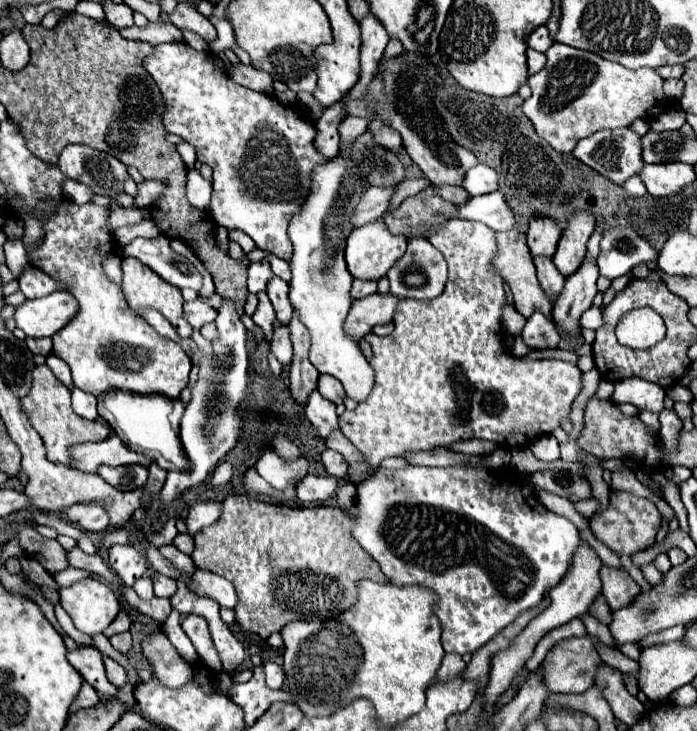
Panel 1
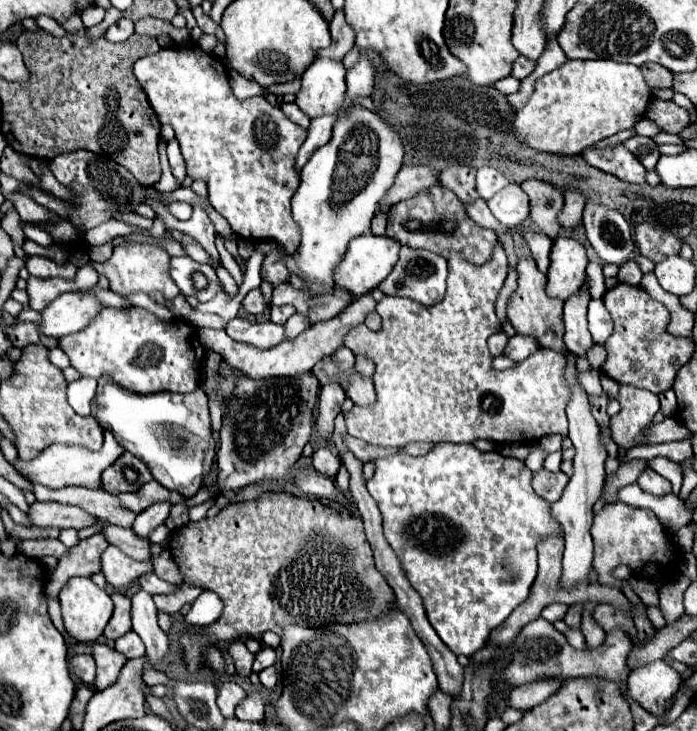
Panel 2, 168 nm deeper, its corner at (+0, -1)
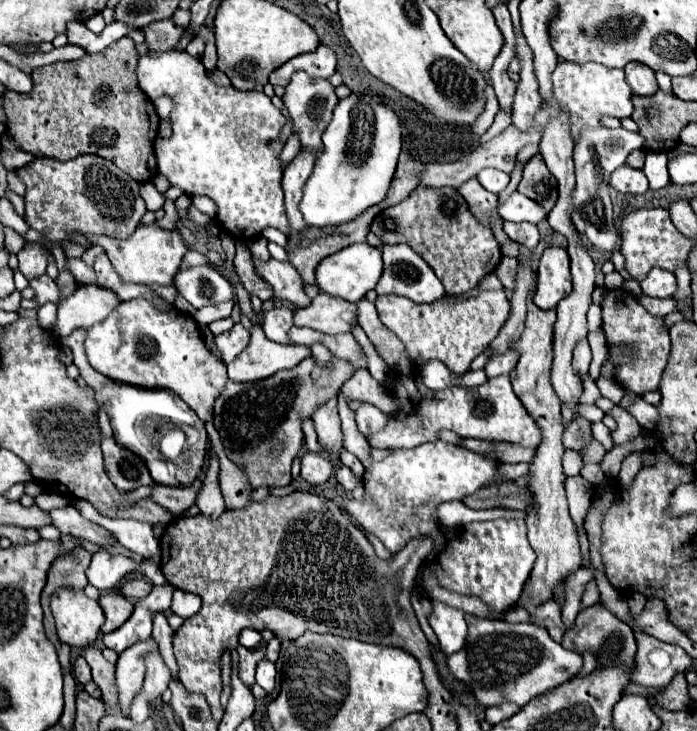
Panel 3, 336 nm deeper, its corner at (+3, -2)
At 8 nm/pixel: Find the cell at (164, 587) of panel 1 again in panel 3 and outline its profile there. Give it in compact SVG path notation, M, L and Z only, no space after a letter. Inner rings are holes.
M130 580L130 582L126 582L122 588L120 588L120 592L122 592L122 596L126 596L126 598L132 598L132 600L138 600L138 598L144 598L144 596L148 596L150 592L152 592L152 584L150 582L146 582L146 580Z

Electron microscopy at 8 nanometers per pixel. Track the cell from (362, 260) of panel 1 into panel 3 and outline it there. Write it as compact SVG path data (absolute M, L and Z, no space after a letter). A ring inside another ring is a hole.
M358 242L342 248L334 256L328 256L316 268L316 284L322 292L330 292L330 296L344 298L348 302L358 302L366 296L368 290L374 290L382 276L382 250L370 246L368 242Z

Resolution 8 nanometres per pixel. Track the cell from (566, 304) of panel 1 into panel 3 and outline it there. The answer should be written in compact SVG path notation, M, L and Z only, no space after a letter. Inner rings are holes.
M580 340L576 346L574 346L574 370L578 372L578 376L584 376L588 372L588 366L590 366L590 360L592 360L592 352L590 352L590 344L588 340Z

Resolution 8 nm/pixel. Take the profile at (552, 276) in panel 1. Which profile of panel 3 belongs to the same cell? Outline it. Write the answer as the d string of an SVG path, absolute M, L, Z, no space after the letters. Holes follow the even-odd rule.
M504 222L504 232L518 244L524 244L528 250L534 250L538 246L538 228L530 222Z

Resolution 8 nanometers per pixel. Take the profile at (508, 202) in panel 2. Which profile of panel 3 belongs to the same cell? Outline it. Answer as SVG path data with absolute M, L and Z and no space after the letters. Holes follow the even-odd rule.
M512 192L500 204L498 214L510 222L532 222L532 224L538 224L540 220L546 218L546 212L542 212L538 204L534 204L528 196L522 196L520 192Z

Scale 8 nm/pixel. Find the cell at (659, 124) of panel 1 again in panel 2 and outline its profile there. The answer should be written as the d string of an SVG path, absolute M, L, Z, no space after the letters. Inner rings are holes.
M642 118L633 128L637 135L649 138L661 132L657 125L647 118Z

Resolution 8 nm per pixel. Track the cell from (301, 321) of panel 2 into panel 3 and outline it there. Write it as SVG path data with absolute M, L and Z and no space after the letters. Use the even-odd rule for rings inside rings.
M320 292L310 306L294 312L294 326L308 326L318 332L346 332L356 324L356 304Z

